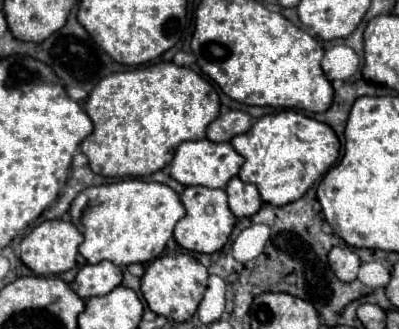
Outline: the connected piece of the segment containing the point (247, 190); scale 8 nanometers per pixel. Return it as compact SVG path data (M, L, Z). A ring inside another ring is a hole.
M237 176L229 180L225 192L227 192L227 198L229 198L229 210L235 214L235 218L253 216L263 204L263 200L257 192L257 186L245 184Z

